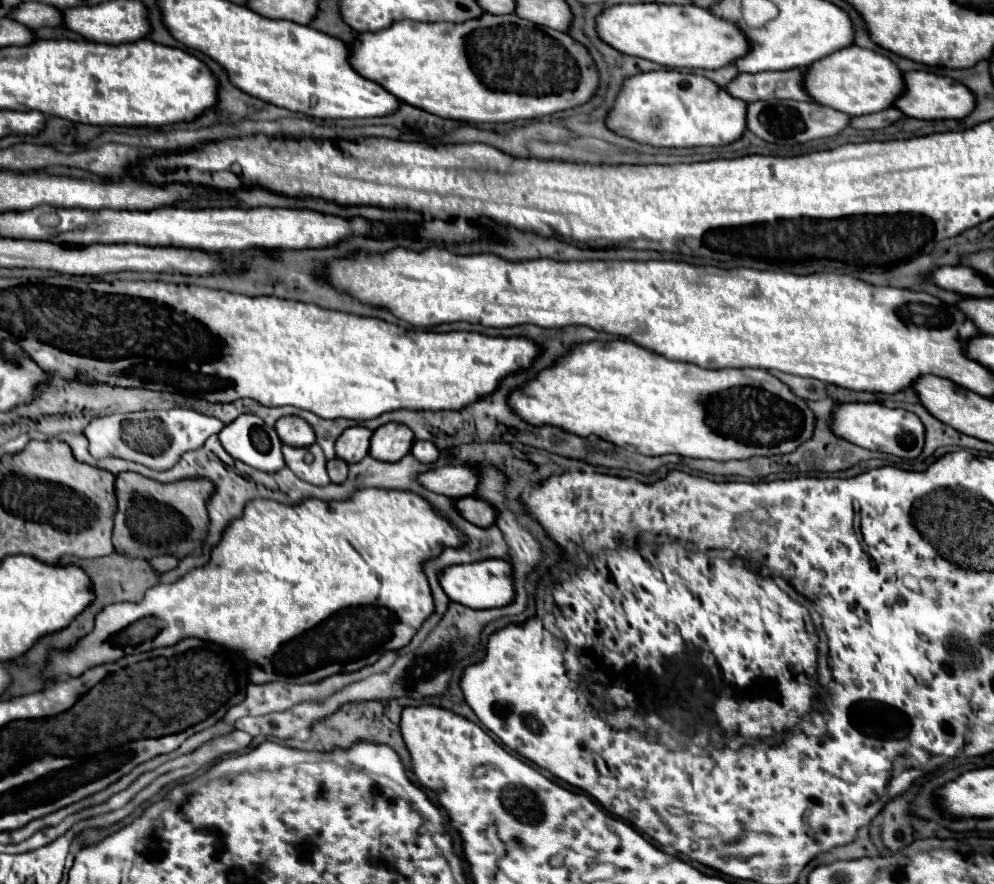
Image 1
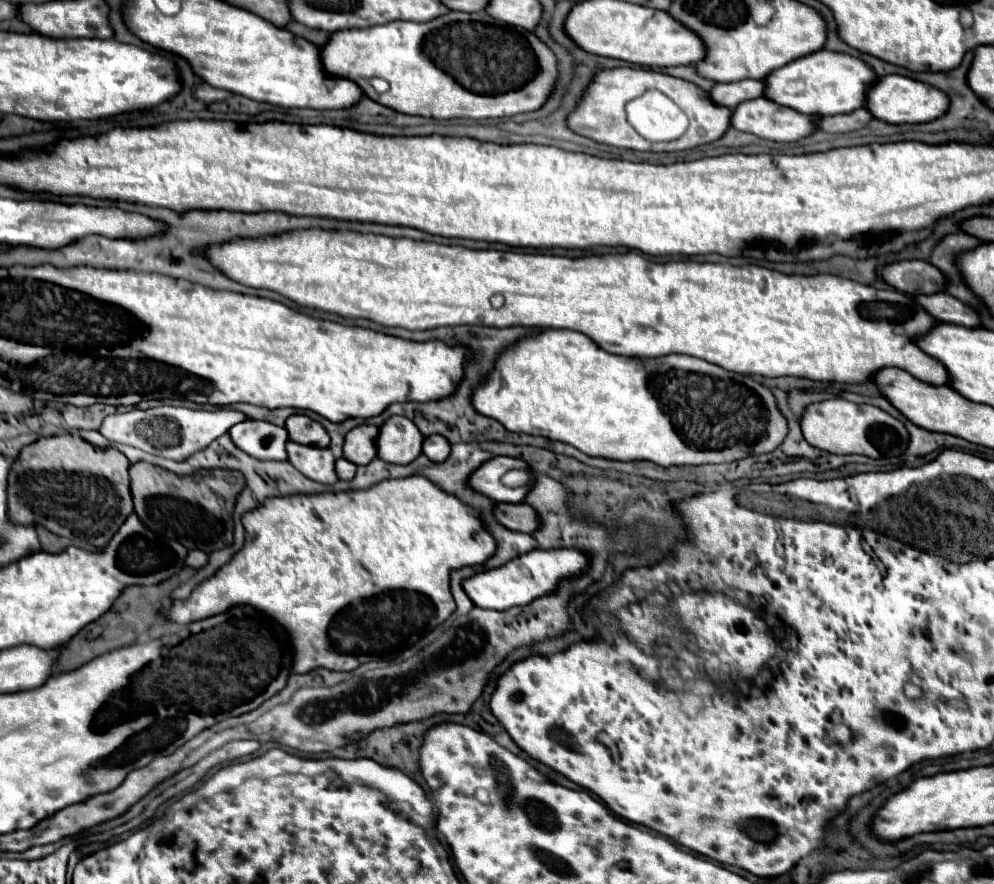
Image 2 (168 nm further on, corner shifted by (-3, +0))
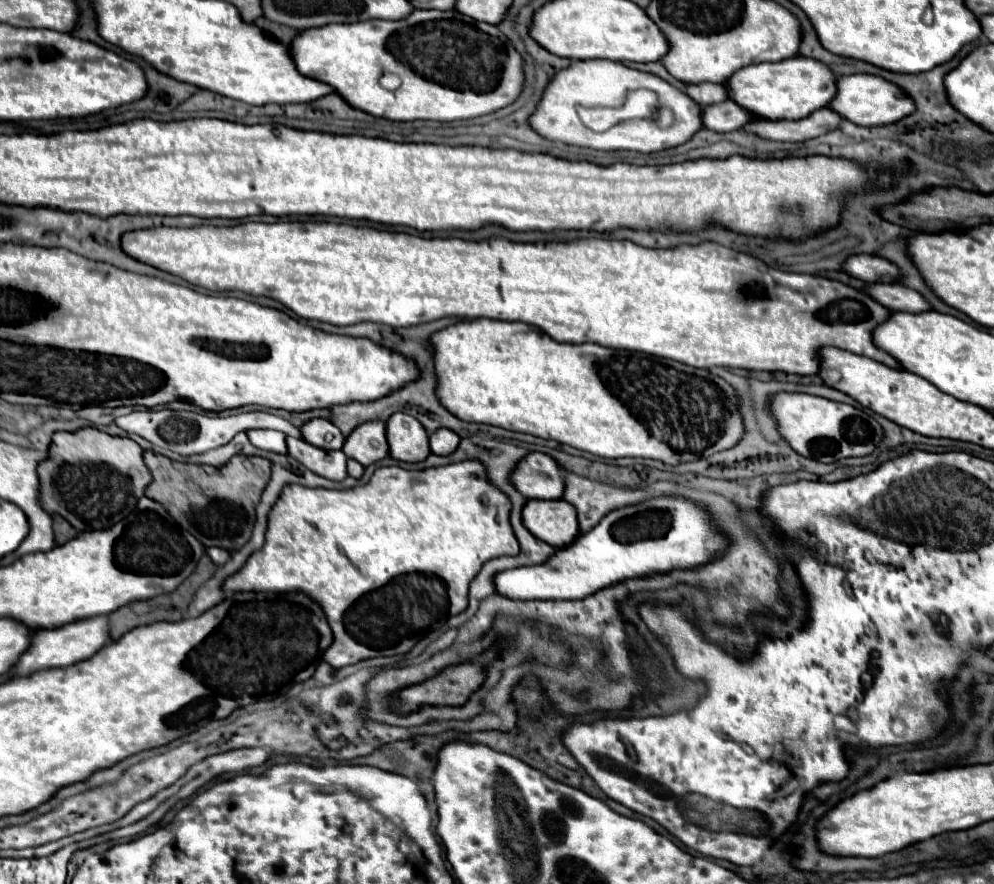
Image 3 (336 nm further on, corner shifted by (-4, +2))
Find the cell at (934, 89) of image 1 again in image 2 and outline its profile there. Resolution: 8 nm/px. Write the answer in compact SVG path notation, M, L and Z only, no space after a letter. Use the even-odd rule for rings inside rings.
M886 75L880 77L878 83L868 91L866 109L870 109L876 119L894 125L926 123L938 119L940 115L944 115L944 111L948 111L948 95L944 95L944 91L936 91L936 87L928 87L926 83L920 83L904 75Z

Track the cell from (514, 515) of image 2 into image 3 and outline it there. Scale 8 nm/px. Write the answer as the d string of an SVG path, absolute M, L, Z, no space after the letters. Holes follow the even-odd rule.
M531 499L523 507L523 521L529 531L547 541L553 547L565 547L571 545L579 535L579 523L577 523L577 511L571 503L563 499L555 501L539 501Z

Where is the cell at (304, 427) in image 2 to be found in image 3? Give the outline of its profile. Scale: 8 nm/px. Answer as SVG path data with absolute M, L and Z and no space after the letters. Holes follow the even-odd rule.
M313 419L301 431L305 441L321 449L341 449L345 443L343 433L329 419Z

